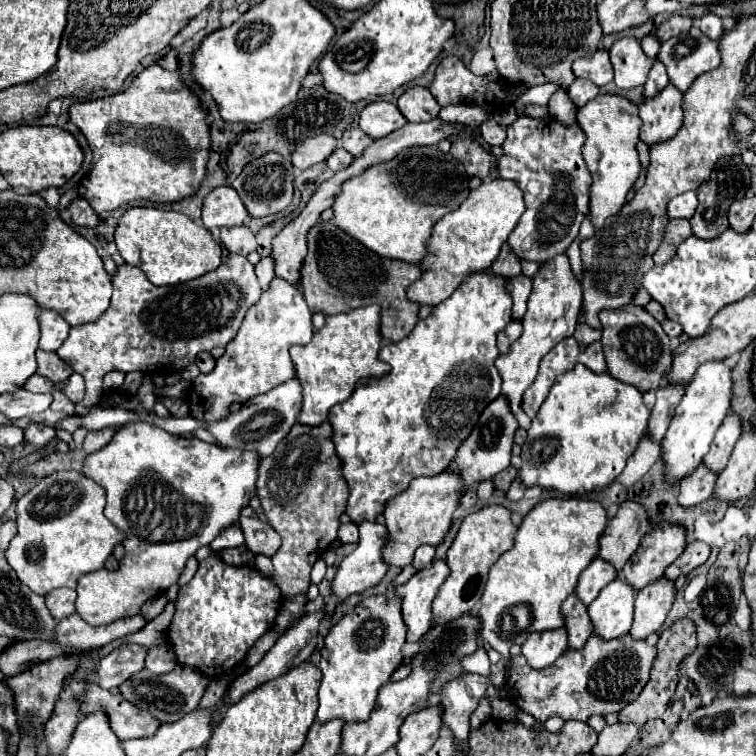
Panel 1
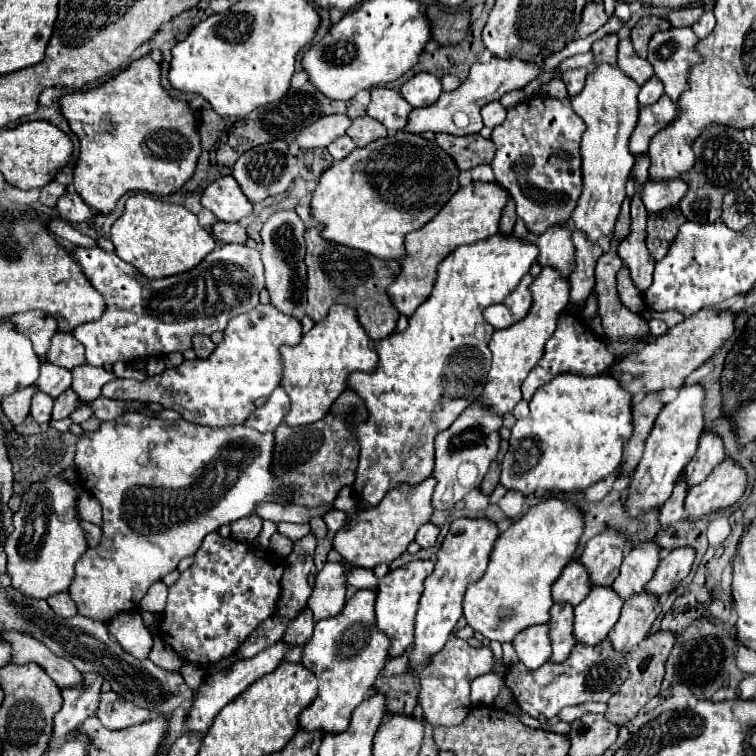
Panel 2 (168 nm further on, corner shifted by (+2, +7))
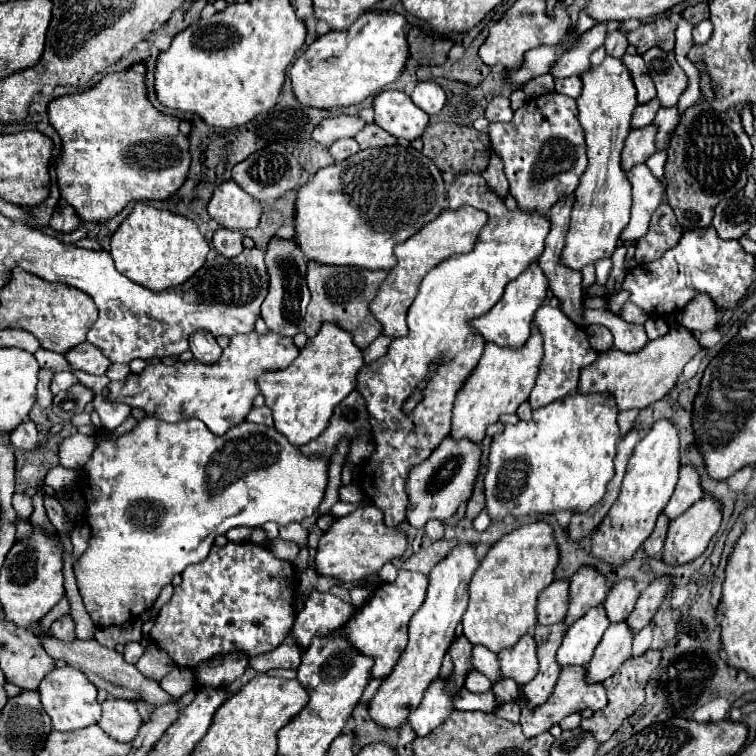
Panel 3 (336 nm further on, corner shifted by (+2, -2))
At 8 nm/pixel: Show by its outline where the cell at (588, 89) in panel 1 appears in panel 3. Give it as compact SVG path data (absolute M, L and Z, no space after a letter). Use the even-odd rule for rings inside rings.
M580 76L554 80L554 90L560 92L560 94L566 94L570 98L578 98L580 92L582 92L582 80L580 80Z

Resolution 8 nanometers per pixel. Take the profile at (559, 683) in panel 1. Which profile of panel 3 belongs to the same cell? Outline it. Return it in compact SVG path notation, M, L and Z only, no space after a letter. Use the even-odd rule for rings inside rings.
M562 668L560 676L558 676L558 682L556 682L556 688L552 690L550 698L546 700L546 704L542 706L536 706L536 708L528 708L526 700L520 698L520 726L522 726L522 732L524 736L532 738L532 736L538 736L542 732L548 732L554 724L560 724L562 718L566 718L568 714L572 712L582 712L584 708L592 708L592 710L600 710L604 708L606 704L606 690L602 684L586 684L584 680L584 668Z

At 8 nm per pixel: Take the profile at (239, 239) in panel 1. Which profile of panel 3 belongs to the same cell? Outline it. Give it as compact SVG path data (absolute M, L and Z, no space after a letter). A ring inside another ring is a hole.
M218 228L212 236L212 244L218 254L222 256L238 256L242 248L242 234L238 230L228 230L228 228Z

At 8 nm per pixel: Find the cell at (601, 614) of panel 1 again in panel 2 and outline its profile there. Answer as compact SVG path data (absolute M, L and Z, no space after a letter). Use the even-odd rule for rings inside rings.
M592 587L588 597L574 607L574 637L578 643L596 645L608 637L624 599L612 587Z

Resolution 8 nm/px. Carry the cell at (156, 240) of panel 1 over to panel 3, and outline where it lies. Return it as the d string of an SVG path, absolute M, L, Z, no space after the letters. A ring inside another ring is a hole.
M136 204L132 214L112 234L110 254L120 274L148 290L166 290L184 284L194 272L202 268L208 254L208 242L198 232L196 224L180 214L158 210L146 204Z

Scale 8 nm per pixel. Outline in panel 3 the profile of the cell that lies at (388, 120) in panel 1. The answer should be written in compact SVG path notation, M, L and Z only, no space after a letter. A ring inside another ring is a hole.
M384 90L374 100L374 122L396 138L416 140L428 126L428 114L420 110L410 96L398 90Z

